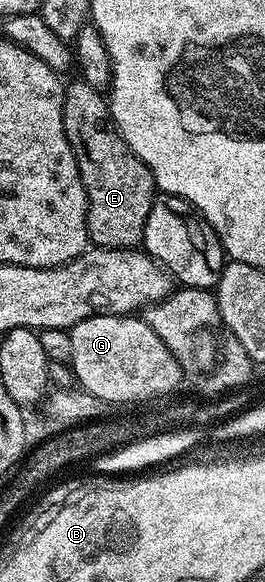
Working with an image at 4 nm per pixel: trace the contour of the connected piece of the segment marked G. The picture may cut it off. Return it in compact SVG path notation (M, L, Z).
M95 315L78 321L70 329L75 382L94 397L110 405L144 403L168 395L182 383L180 366L162 345L162 337L143 318L132 315Z

